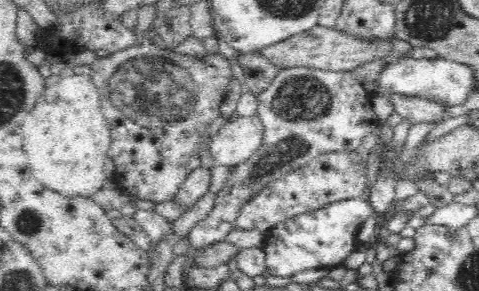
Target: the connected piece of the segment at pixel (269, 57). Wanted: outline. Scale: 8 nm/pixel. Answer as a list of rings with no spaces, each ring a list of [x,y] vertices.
[[[315,26],[308,32],[297,32],[297,34],[289,36],[280,42],[261,46],[261,48],[256,49],[255,53],[277,69],[307,67],[341,72],[353,70],[377,58],[389,56],[391,45],[383,44],[381,41],[377,43],[363,43],[363,41],[349,39],[349,37],[345,37],[334,29]]]

